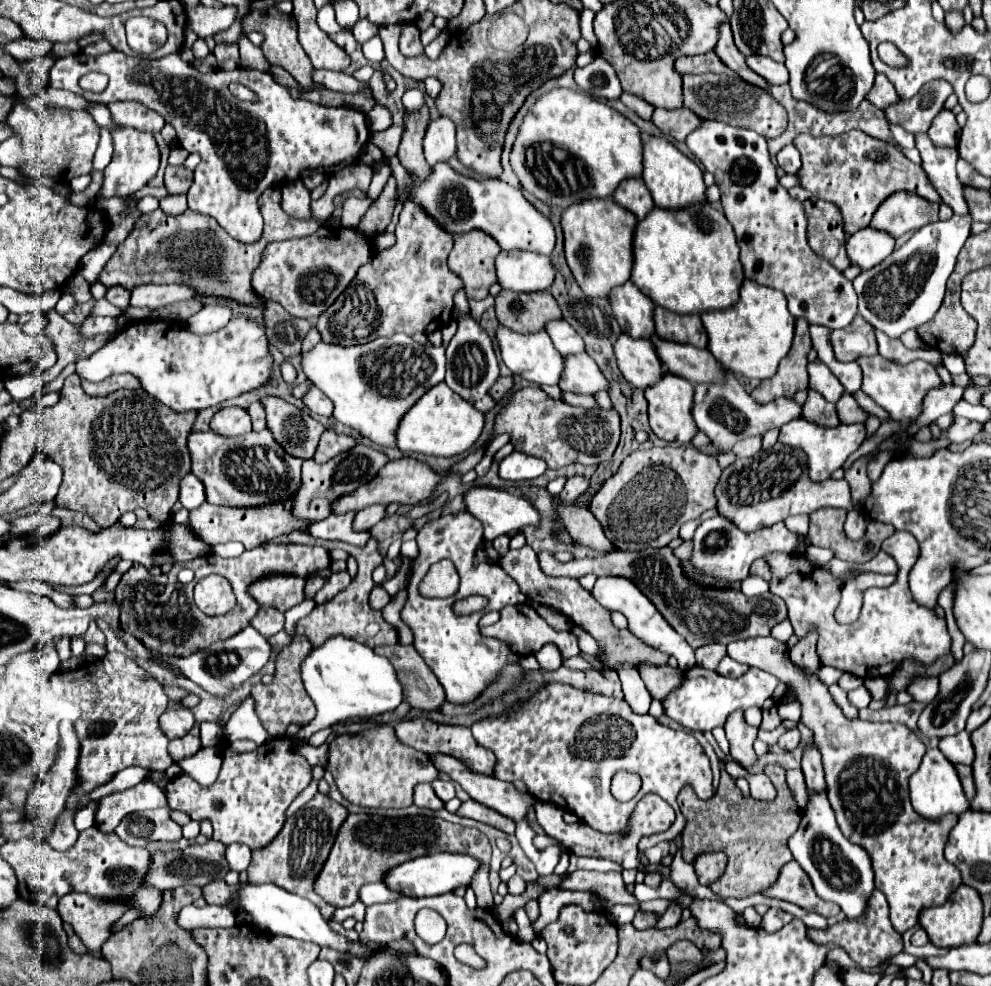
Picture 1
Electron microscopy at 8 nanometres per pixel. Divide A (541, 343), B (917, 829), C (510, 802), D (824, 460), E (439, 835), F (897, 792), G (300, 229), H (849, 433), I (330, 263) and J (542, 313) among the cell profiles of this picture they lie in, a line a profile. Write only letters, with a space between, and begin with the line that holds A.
A
B F
C
D H
E
G
I
J

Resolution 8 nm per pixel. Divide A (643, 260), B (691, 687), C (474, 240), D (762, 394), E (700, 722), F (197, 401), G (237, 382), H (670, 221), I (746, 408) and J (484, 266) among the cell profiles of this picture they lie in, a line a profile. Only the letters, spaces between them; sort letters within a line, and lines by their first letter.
A H
B E
C J
D
F G
I

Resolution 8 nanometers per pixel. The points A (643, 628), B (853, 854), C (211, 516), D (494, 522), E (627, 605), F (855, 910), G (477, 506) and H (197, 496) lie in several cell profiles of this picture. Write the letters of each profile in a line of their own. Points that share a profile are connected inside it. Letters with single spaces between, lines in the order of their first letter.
A E
B F
C
D G
H

